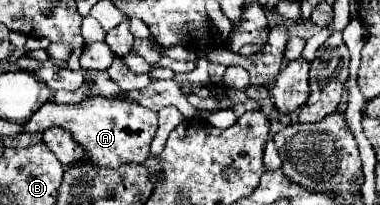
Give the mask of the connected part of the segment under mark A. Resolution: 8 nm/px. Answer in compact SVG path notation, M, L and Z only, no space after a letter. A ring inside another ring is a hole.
M92 95L80 105L42 105L34 117L24 125L26 133L32 131L46 131L52 127L62 127L66 129L74 141L88 153L88 157L100 165L100 167L110 167L118 169L120 165L126 163L136 163L142 165L148 157L150 151L150 141L156 133L158 125L158 115L136 101L124 99L124 97L102 97L102 95Z

